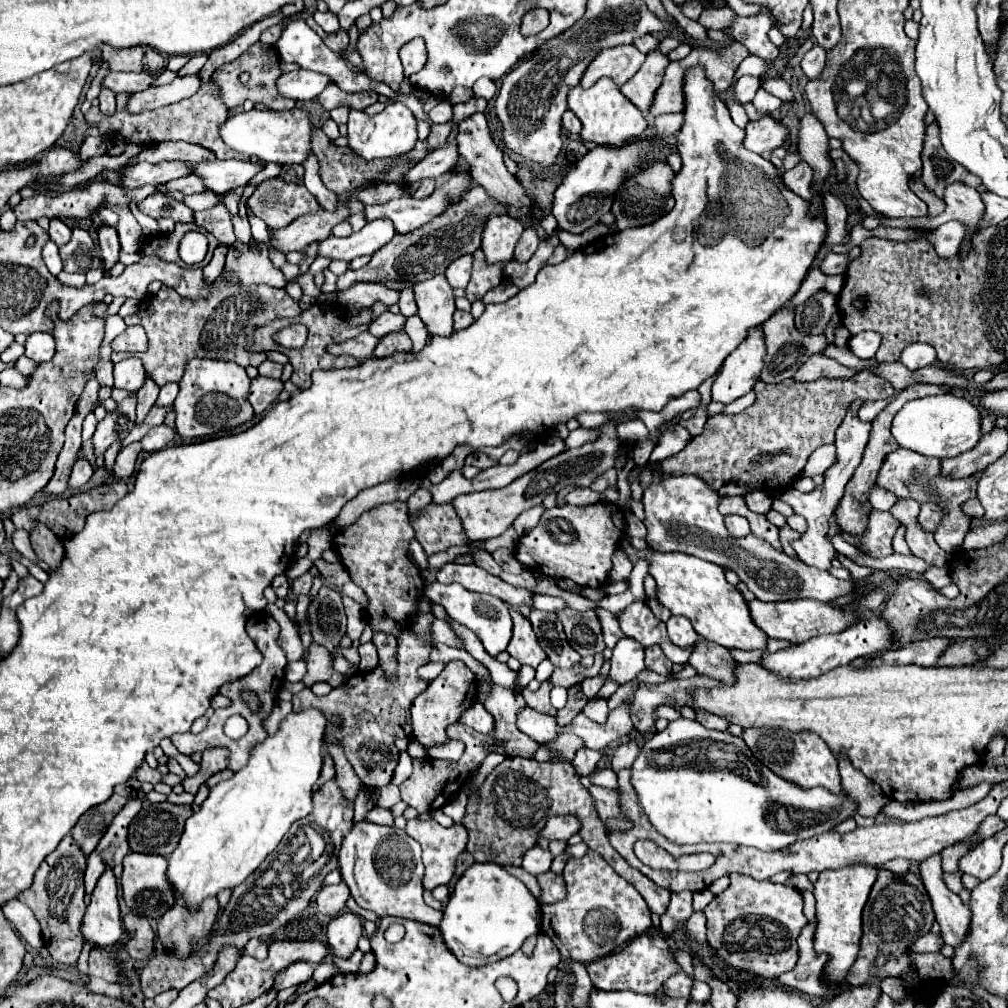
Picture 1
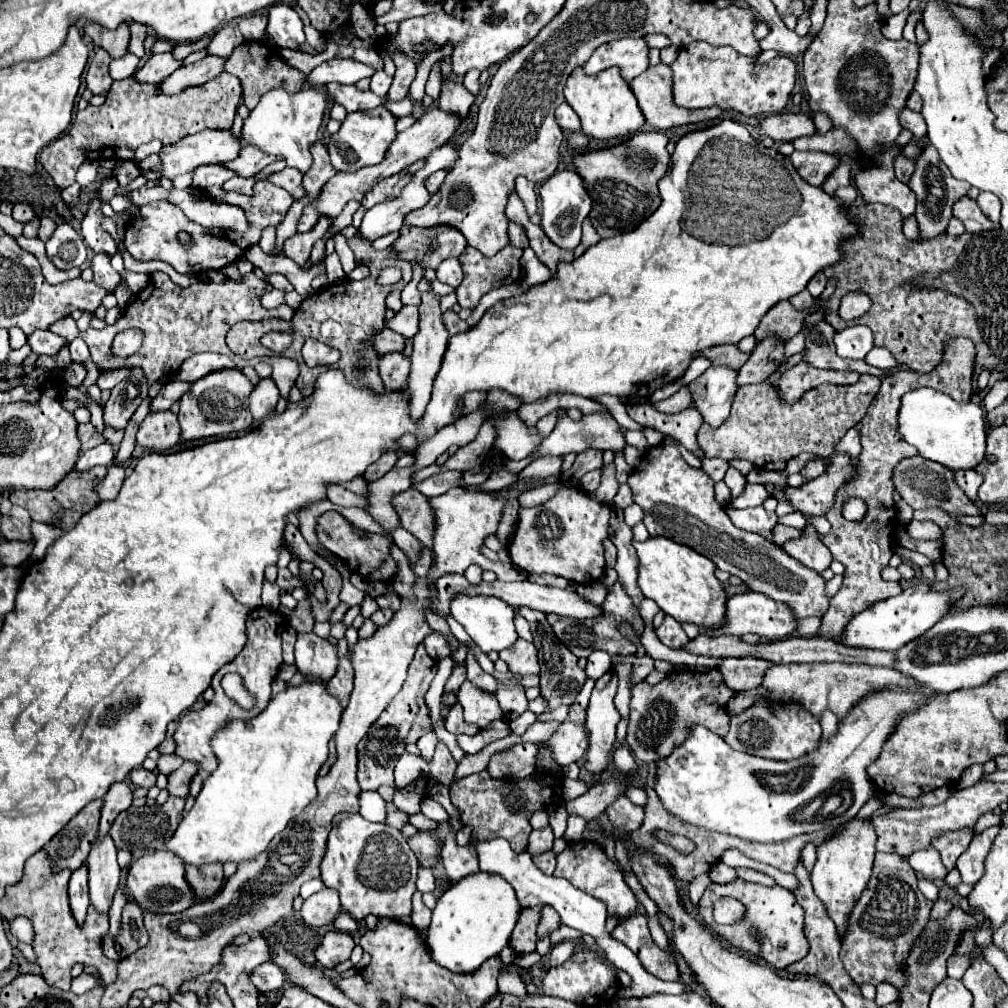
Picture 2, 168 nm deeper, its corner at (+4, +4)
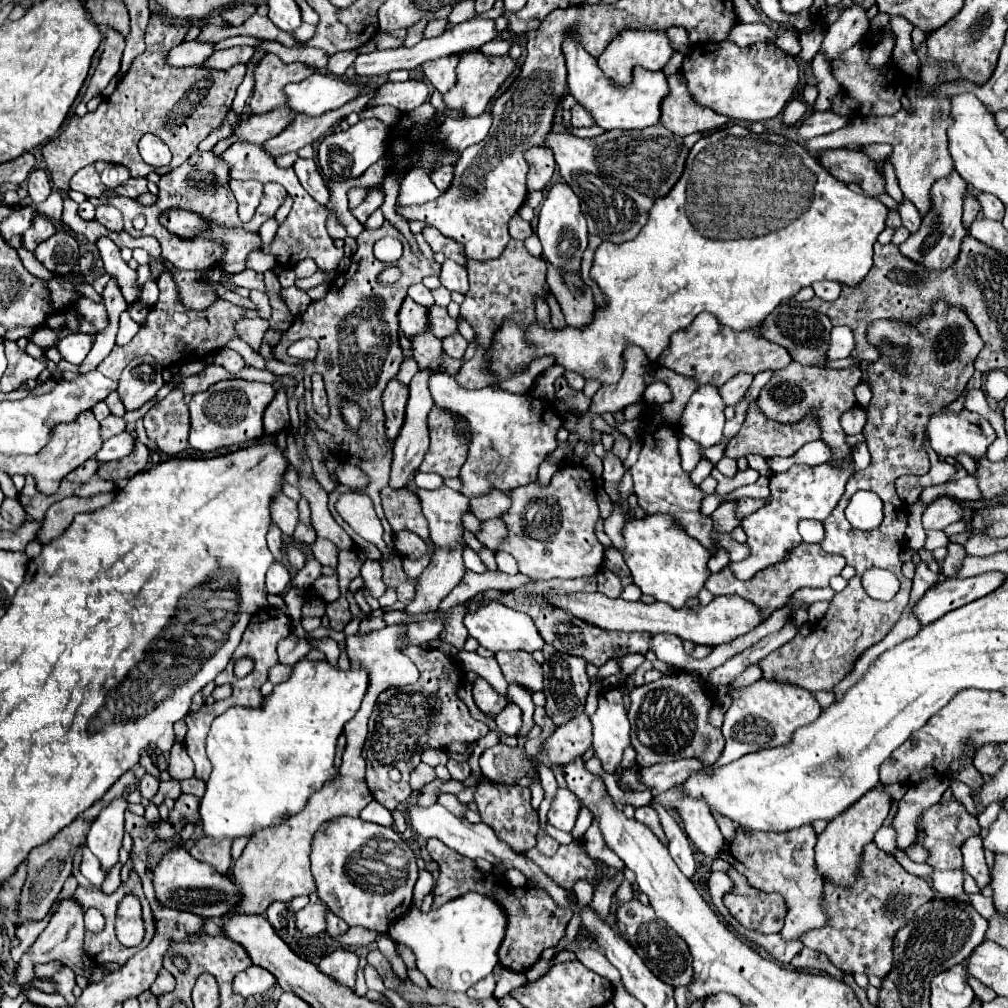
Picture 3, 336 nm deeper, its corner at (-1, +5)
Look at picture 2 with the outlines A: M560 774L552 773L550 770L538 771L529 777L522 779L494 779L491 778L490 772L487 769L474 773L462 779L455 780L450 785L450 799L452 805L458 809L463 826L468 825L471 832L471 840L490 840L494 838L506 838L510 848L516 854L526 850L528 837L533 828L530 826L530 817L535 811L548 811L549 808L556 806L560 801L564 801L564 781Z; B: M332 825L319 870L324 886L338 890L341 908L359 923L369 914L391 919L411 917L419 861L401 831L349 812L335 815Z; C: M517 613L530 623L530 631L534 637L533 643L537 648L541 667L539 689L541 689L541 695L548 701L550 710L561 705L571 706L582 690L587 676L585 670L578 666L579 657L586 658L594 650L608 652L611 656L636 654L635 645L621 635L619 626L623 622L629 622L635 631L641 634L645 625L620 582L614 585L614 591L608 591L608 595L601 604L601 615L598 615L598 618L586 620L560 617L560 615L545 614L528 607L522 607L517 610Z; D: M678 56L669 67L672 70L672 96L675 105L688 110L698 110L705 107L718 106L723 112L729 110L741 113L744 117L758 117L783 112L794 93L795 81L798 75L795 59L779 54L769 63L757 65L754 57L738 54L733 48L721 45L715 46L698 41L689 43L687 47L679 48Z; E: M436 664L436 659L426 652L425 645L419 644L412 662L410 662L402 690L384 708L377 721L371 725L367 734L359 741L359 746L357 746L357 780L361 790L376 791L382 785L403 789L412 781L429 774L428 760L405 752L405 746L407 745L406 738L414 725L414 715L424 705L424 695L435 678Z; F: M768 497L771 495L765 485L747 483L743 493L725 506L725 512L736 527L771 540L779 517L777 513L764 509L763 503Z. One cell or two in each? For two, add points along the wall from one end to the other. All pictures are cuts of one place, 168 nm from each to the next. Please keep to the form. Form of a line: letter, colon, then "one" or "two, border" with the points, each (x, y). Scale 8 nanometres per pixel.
A: one
B: one
C: two, border (547, 614), (546, 618), (555, 636), (578, 657)
D: one
E: two, border (405, 752), (396, 760), (392, 771), (395, 785)
F: two, border (728, 506), (738, 509), (756, 505), (762, 506)

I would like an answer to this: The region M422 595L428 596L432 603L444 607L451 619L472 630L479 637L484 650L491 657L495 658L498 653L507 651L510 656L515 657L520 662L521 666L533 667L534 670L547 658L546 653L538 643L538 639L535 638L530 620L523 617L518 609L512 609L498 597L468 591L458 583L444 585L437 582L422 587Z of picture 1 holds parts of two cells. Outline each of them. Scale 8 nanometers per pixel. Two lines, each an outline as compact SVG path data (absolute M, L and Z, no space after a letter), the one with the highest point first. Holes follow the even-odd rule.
M437 582L426 584L422 587L422 595L428 596L432 603L444 607L451 619L472 630L491 657L495 658L498 653L506 651L513 634L513 621L511 618L512 608L504 601L490 594L468 591L458 583L449 583L449 585Z
M518 609L511 610L511 618L513 634L506 651L510 656L515 657L521 666L533 667L535 670L547 658L546 653L542 650L538 639L535 638L530 620L523 617Z

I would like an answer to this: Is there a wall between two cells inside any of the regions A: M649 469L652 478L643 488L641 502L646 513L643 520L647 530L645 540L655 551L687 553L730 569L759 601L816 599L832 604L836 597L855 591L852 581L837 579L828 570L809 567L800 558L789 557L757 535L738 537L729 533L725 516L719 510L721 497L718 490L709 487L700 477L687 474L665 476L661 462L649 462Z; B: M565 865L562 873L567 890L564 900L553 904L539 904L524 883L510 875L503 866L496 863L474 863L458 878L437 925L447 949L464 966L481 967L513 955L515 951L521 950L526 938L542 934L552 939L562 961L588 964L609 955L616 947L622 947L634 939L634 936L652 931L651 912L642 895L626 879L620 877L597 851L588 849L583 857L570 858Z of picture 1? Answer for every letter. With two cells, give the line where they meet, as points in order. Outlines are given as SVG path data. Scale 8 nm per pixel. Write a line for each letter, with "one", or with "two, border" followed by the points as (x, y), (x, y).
A: one
B: two, border (540, 904), (540, 919), (539, 933)

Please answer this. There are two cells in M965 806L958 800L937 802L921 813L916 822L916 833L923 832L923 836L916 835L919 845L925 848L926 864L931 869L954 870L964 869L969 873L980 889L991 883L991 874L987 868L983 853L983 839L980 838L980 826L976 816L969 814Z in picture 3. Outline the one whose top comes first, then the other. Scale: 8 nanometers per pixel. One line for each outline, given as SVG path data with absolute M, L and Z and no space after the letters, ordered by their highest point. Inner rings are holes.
M952 799L948 802L937 802L921 813L916 822L916 833L923 832L923 836L916 835L919 845L925 848L926 864L931 869L954 870L962 868L961 846L967 838L977 836L980 826L976 816L969 814L965 806L958 800Z
M979 835L967 838L961 846L962 869L969 873L980 889L991 883L991 874L987 868L985 854L983 853L983 839Z

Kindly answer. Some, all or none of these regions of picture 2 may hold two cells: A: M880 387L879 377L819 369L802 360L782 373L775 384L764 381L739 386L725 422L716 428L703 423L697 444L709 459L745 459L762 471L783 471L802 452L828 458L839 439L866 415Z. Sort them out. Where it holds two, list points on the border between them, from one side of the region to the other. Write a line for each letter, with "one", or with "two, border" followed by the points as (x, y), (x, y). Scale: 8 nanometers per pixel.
A: two, border (861, 374), (851, 384), (823, 382), (806, 390), (793, 402), (779, 394), (775, 383)

